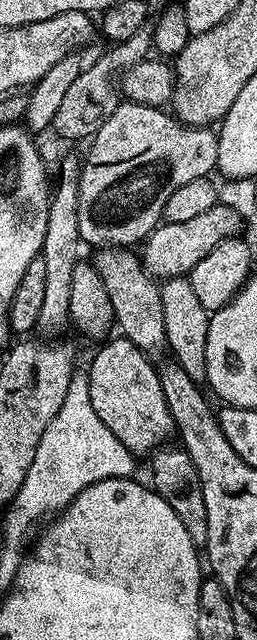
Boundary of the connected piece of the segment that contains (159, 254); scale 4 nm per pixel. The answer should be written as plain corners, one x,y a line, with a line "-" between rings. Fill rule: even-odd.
218,204
182,224
161,221
160,225
142,243
142,263
144,271
157,280
183,278
191,275
194,264
207,256
213,248
218,248
222,240
237,237
240,231
240,214
224,204

